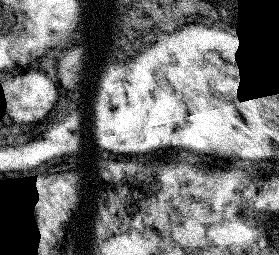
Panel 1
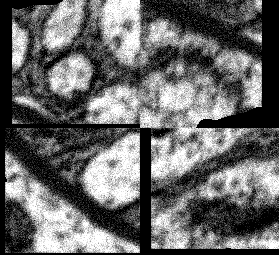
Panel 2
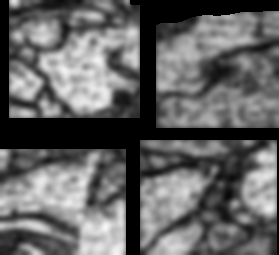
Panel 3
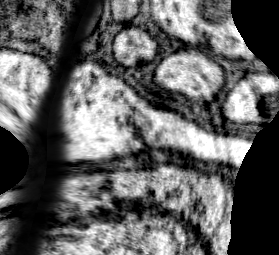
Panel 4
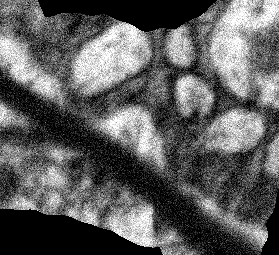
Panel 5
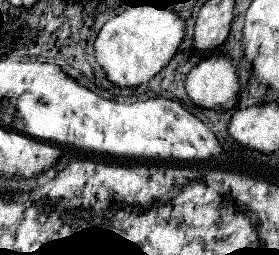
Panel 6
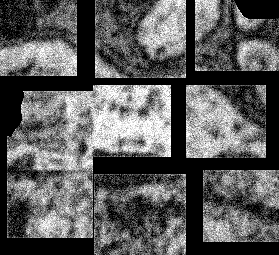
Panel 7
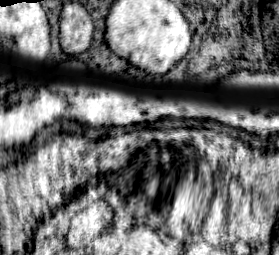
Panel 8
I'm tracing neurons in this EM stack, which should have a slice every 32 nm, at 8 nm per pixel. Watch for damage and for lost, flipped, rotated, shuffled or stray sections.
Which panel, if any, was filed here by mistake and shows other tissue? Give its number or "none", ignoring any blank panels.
3

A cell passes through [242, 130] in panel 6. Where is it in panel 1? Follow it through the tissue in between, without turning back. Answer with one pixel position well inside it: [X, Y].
[28, 98]

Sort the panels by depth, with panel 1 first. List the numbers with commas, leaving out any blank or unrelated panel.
1, 7, 8, 5, 4, 2, 6

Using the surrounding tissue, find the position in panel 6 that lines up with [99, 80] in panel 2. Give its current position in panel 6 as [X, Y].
[248, 98]

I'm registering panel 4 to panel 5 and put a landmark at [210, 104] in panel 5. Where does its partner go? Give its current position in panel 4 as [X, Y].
[154, 49]

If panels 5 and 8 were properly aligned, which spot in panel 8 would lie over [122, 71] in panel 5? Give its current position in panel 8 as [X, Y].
[136, 52]

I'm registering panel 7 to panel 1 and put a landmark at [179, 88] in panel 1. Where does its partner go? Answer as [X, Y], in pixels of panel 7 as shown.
[92, 118]

